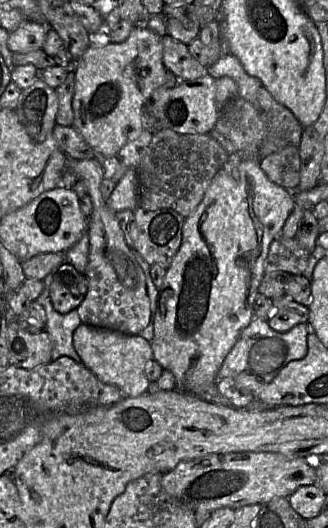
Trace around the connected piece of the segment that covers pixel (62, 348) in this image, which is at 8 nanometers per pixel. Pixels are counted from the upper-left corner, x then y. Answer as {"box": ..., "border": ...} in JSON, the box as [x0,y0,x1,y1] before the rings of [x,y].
{"box":[40,275,82,363],"border":[[[49,275],[45,278],[43,295],[40,298],[46,313],[45,332],[49,334],[52,341],[51,360],[54,361],[62,356],[67,356],[77,363],[82,363],[73,346],[73,333],[82,324],[82,321],[77,309],[66,314],[55,311],[50,299],[51,282],[52,275]]]}

